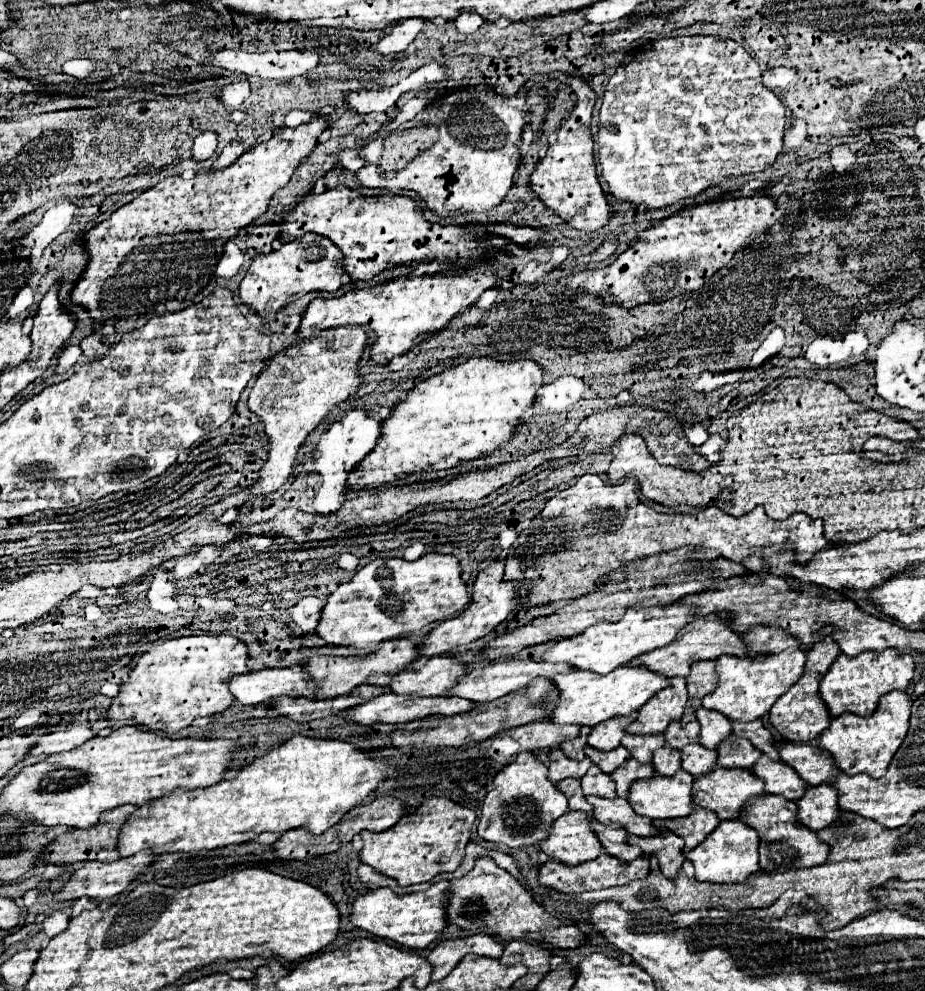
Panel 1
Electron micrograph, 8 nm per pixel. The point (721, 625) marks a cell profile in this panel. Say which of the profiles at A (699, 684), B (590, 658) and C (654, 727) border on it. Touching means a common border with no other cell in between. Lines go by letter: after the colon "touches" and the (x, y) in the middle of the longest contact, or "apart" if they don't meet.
A: touches (698, 659)
B: touches (663, 645)
C: touches (676, 676)

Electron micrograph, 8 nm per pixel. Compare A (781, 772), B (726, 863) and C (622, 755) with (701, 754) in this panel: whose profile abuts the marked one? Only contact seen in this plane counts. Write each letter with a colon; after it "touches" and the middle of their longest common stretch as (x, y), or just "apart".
A: apart
B: apart
C: apart

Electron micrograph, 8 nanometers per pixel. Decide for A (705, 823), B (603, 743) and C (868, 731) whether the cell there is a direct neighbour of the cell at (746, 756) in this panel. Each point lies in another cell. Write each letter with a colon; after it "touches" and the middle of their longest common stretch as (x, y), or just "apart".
A: apart
B: apart
C: apart

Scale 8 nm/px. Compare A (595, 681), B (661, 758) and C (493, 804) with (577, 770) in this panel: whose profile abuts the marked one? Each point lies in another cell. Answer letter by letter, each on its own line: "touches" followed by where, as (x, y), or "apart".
A: apart
B: apart
C: touches (548, 776)

